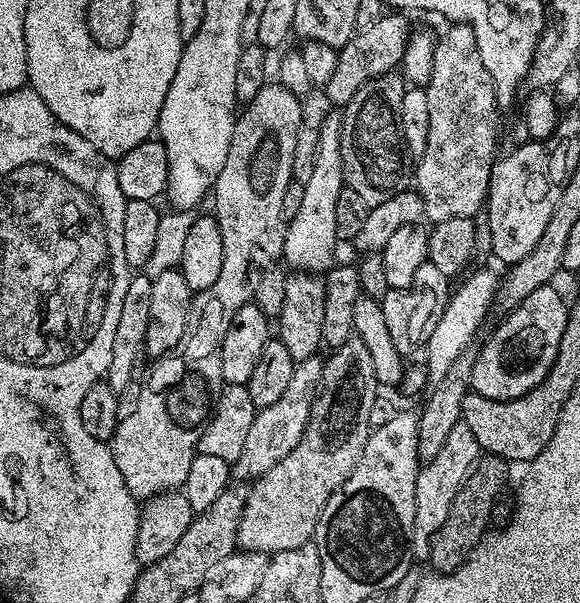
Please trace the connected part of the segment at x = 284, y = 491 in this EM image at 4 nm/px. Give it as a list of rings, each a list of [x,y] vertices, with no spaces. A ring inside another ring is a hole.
[[[351,336],[344,344],[335,347],[334,354],[322,364],[322,380],[318,394],[314,398],[314,407],[306,425],[300,444],[284,456],[268,472],[264,472],[249,487],[250,495],[244,504],[244,516],[238,529],[238,546],[244,550],[255,550],[267,556],[273,556],[288,548],[300,548],[315,537],[318,521],[328,504],[328,500],[337,490],[342,489],[348,476],[356,468],[364,452],[364,444],[370,439],[370,417],[372,404],[380,397],[380,387],[376,380],[376,368],[372,368],[372,355],[368,352],[364,340]]]

